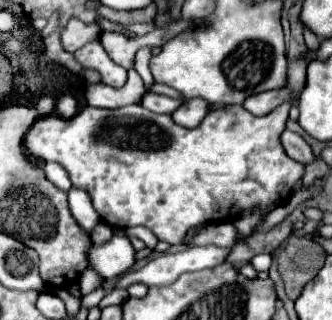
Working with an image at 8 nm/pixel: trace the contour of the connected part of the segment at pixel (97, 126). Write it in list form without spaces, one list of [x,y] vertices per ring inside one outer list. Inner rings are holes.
[[[307,50],[301,56],[289,60],[287,82],[283,88],[291,92],[289,100],[277,106],[265,116],[253,116],[239,104],[215,108],[205,116],[201,126],[187,130],[173,122],[171,116],[161,116],[145,110],[141,104],[129,104],[115,110],[85,106],[69,120],[57,114],[37,118],[23,138],[25,150],[43,160],[61,164],[75,188],[85,190],[93,202],[93,208],[101,220],[115,228],[147,226],[159,240],[169,244],[181,244],[185,232],[201,222],[231,222],[241,210],[261,206],[273,210],[285,202],[293,190],[293,184],[303,176],[303,166],[291,160],[281,142],[281,130],[285,128],[291,106],[297,102],[305,86],[305,70],[315,52]]]

